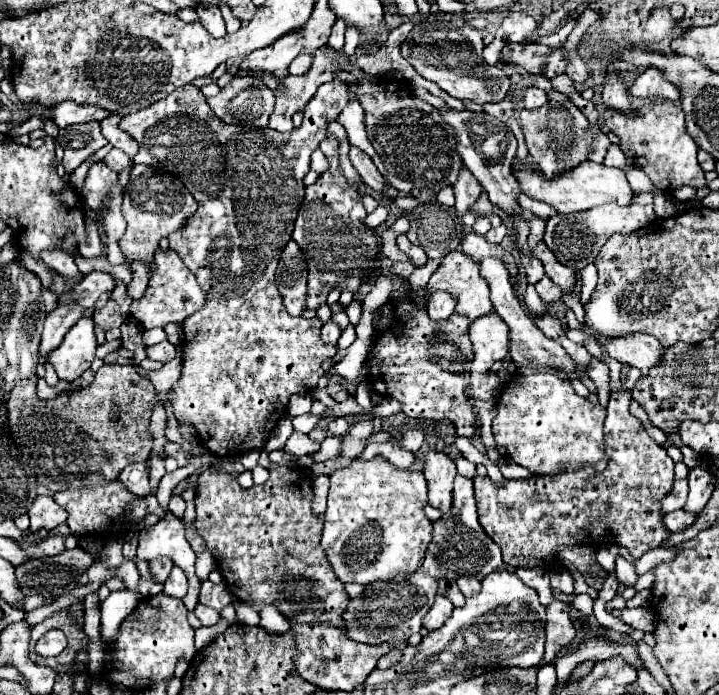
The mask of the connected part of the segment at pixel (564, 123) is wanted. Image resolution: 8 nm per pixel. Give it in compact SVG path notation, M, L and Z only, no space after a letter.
M573 103L567 105L545 105L533 111L523 109L521 111L521 129L525 135L525 143L529 149L529 155L533 159L533 167L547 179L553 179L559 173L575 169L579 163L587 161L587 155L593 145L593 131L583 115L581 109L577 109Z

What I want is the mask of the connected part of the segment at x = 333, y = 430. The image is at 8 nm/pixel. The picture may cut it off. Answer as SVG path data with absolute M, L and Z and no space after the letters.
M335 417L335 419L331 419L329 421L329 425L327 425L327 431L331 433L331 435L337 435L337 437L345 437L347 435L347 431L349 431L349 423L347 423L347 419L345 417Z

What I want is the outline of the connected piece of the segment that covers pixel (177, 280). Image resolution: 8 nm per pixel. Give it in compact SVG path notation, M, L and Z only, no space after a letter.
M157 249L155 263L157 263L157 269L155 269L153 277L149 279L149 287L147 287L145 295L141 299L133 301L133 305L131 305L131 315L141 323L143 329L165 327L169 323L179 325L179 323L183 323L185 317L199 311L207 299L205 291L197 283L197 277L183 265L183 261L175 255L173 249L167 249L167 251Z

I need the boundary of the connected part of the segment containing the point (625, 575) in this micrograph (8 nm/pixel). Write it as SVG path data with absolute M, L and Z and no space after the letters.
M617 555L617 559L615 559L615 565L617 565L617 571L615 571L615 577L617 577L617 581L625 583L627 587L633 587L633 585L635 585L635 581L637 581L637 573L635 573L633 565L631 565L629 561L625 561L621 555Z

